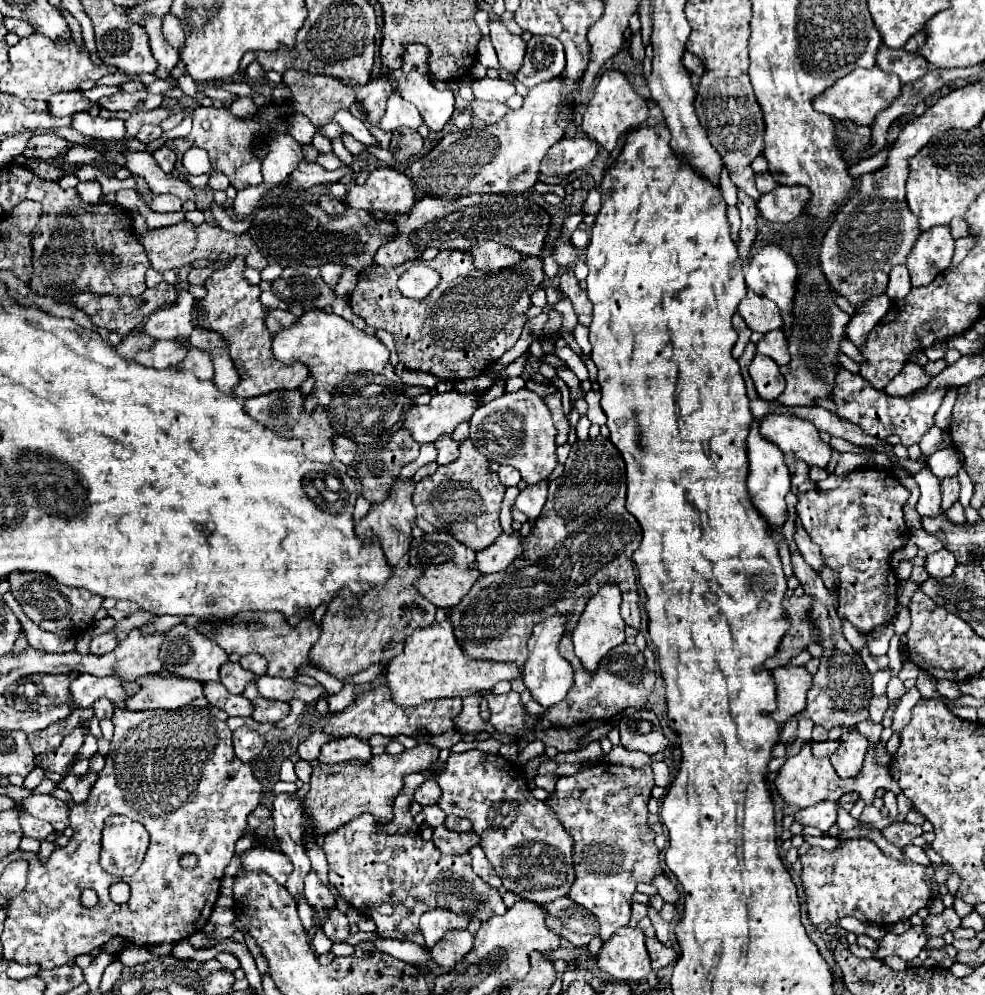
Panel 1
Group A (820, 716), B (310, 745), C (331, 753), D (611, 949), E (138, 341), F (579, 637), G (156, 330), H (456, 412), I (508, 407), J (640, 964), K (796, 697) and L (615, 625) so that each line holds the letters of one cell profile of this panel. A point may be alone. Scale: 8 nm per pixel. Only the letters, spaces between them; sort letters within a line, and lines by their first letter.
A
B
C
D J
E
F L
G
H
I
K

